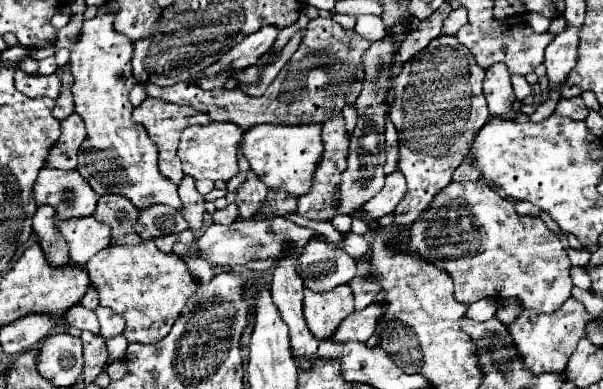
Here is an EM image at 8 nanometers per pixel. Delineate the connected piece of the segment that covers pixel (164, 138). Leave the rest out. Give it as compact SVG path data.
M146 97L138 107L134 107L134 111L132 111L132 121L134 121L134 123L140 123L140 125L146 129L148 137L152 139L152 143L158 147L158 151L160 151L160 159L158 159L160 173L178 185L180 179L182 179L182 175L184 175L184 173L182 173L180 159L178 159L177 155L182 131L186 129L186 127L190 127L190 125L206 125L206 123L210 123L212 119L210 119L208 113L194 111L192 107L168 103L168 101L162 101L162 99Z

